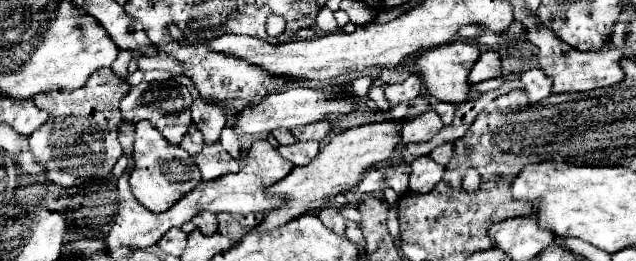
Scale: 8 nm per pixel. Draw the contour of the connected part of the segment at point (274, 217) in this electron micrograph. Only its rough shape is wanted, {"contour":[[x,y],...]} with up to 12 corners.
{"contour":[[402,121],[346,129],[270,187],[286,195],[252,231],[324,209],[388,161]]}

